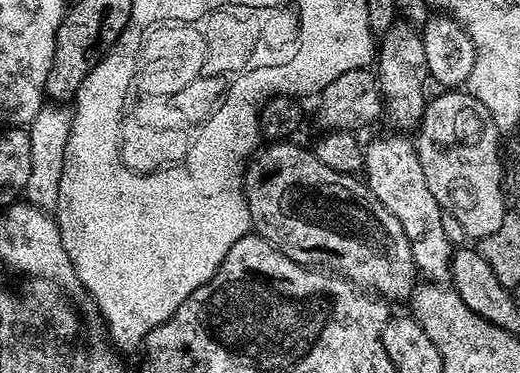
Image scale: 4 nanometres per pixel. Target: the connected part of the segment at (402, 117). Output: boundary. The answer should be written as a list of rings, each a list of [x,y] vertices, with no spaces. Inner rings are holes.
[[[396,19],[388,27],[381,44],[378,46],[378,65],[377,76],[379,85],[383,89],[386,116],[388,118],[391,116],[395,120],[395,125],[399,128],[396,130],[411,131],[407,130],[411,128],[414,130],[424,120],[429,108],[429,92],[427,93],[429,74],[420,30],[407,20]]]

